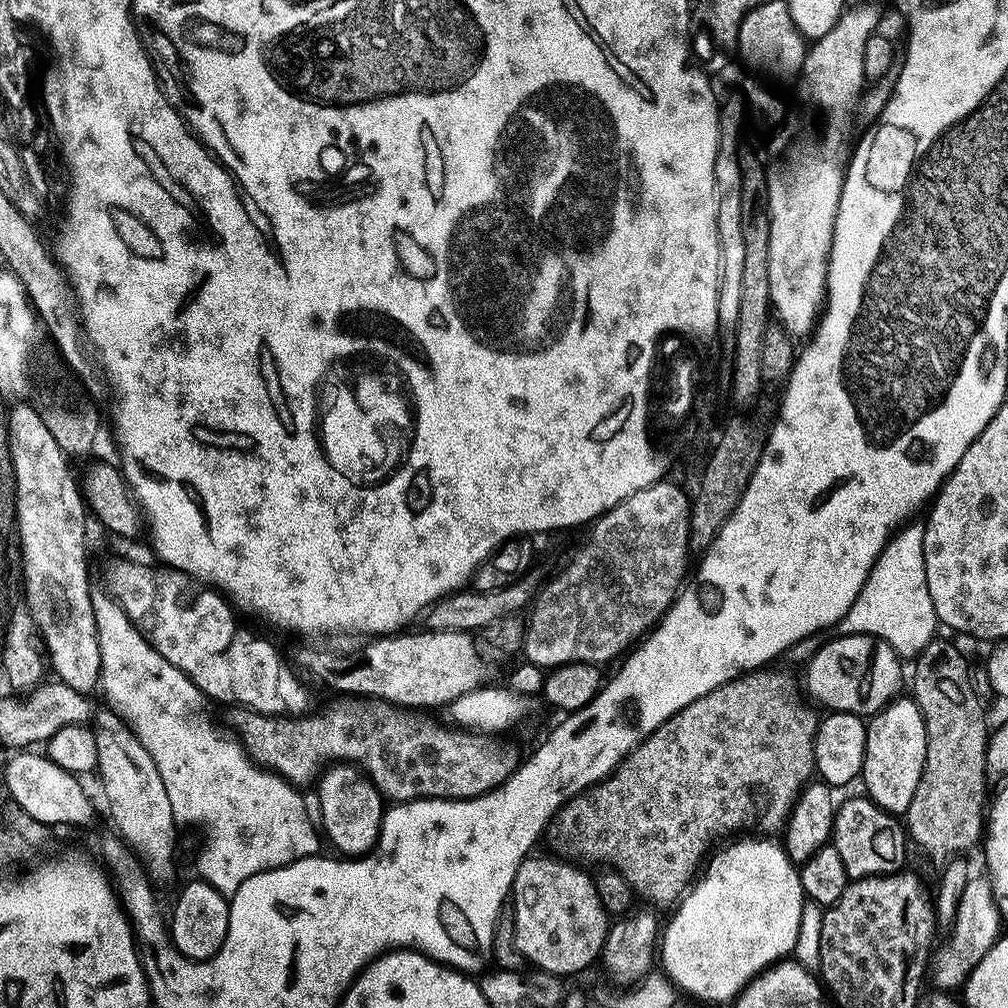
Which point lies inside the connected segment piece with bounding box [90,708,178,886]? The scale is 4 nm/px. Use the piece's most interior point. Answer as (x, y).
(138, 804)

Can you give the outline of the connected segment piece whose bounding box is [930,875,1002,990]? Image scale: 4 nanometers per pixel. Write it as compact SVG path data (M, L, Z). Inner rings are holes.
M973 875L966 882L966 890L958 898L958 912L954 926L947 933L948 941L939 945L930 964L930 980L940 990L960 990L968 982L968 976L986 958L986 954L996 945L1002 935L1002 917L992 893L992 881L983 875ZM940 952L940 953L939 953ZM956 988L956 989L952 989Z

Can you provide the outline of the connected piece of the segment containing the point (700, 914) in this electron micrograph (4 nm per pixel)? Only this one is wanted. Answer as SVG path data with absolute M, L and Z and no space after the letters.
M760 838L764 840L736 840L733 839L731 842L733 844L728 844L725 846L725 848L720 848L717 847L715 851L711 853L707 857L706 863L703 865L702 868L702 875L689 887L688 891L684 893L683 896L680 897L678 903L675 905L674 911L676 913L673 914L672 917L669 918L668 920L668 925L665 926L663 925L662 928L662 935L659 937L658 940L658 964L660 967L660 964L662 967L664 967L664 972L666 975L669 976L670 979L673 980L674 983L677 984L678 987L681 988L682 991L685 992L686 995L688 996L693 996L694 999L696 1000L709 1000L710 1003L712 1004L724 1004L727 1002L735 1001L736 997L740 995L740 991L745 988L746 985L748 985L754 978L759 974L759 972L763 972L765 968L769 968L771 964L776 963L777 960L782 960L785 959L793 951L793 948L795 946L795 940L798 938L798 930L799 930L799 919L802 918L802 912L803 912L803 906L806 903L806 897L804 895L804 891L802 890L802 882L800 881L800 874L797 868L797 865L794 864L785 852L785 849L781 847L781 845L778 843L778 845L775 844L774 841L775 839L772 838Z

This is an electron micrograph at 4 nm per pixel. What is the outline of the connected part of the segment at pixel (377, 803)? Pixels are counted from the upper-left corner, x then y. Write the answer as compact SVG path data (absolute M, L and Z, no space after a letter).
M336 762L331 766L325 767L318 777L319 784L320 789L317 790L316 796L320 799L320 820L324 823L322 832L326 840L326 835L328 835L329 842L337 848L335 851L348 858L359 858L371 852L376 846L376 840L380 836L380 827L384 821L384 813L386 811L384 797L381 796L371 780L355 764Z

